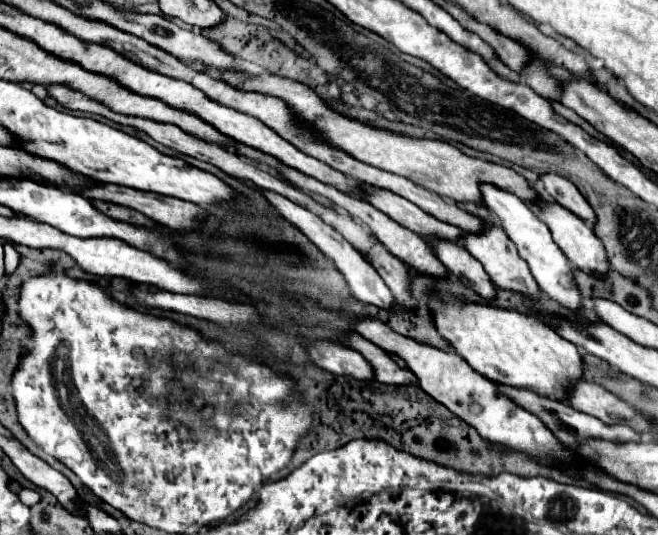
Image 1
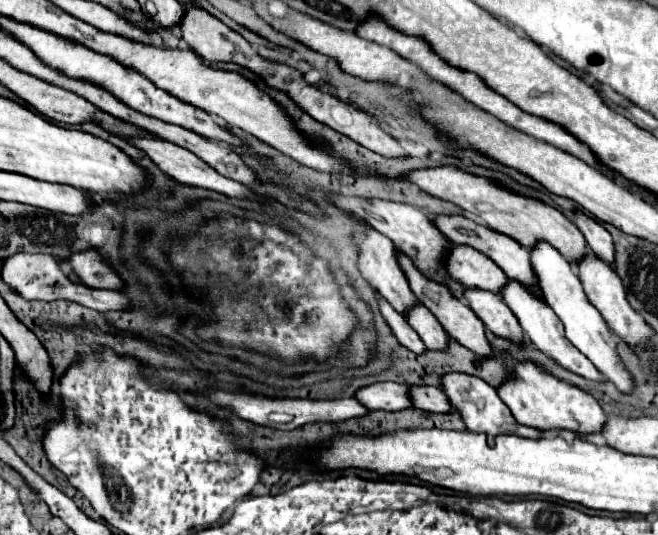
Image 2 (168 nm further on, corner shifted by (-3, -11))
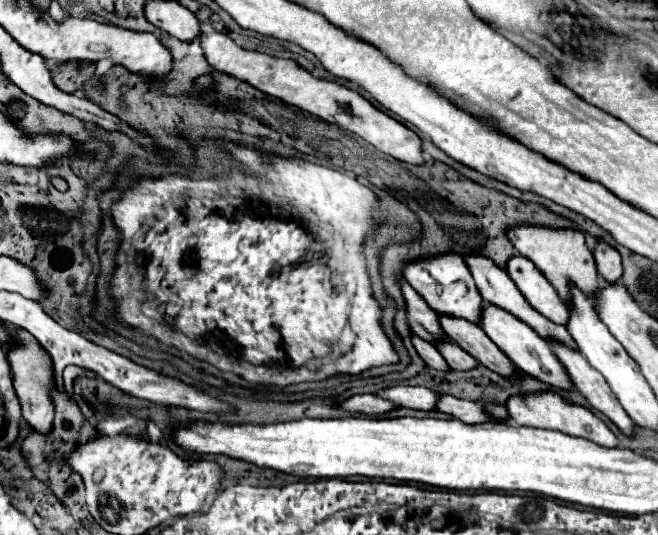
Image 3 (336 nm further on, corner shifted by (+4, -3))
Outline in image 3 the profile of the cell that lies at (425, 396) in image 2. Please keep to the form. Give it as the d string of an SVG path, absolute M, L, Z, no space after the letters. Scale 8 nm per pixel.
M437 394L437 410L451 414L453 418L459 418L461 422L467 424L477 424L477 422L485 422L489 420L489 416L485 416L485 412L481 412L481 406L477 402L471 400L459 400L453 398L449 394Z

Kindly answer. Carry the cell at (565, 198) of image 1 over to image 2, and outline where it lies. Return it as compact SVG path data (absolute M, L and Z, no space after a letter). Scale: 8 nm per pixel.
M574 212L570 218L576 222L578 230L584 234L592 254L596 258L604 260L606 264L614 264L616 254L614 254L614 242L612 242L610 232L602 224L598 224L596 220L590 220L588 216L584 216L582 212Z

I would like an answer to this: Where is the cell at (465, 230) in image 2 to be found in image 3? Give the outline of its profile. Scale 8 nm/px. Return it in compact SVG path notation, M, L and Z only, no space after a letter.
M521 254L511 256L507 260L507 274L537 312L555 324L565 324L565 316L569 316L565 312L565 304L559 300L553 284L549 284L543 272L529 258Z

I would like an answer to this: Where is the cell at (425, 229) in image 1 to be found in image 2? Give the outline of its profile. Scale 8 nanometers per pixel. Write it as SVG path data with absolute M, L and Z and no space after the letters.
M454 246L450 250L446 272L466 288L488 290L494 294L500 294L500 284L508 280L506 274L488 256L470 246Z

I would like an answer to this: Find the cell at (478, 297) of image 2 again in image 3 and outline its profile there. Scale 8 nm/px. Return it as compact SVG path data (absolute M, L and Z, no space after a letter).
M489 304L489 306L483 308L483 312L481 312L481 322L479 322L479 324L481 324L481 328L485 330L485 334L489 334L489 338L491 338L491 340L509 356L509 360L511 360L515 366L519 366L523 372L527 372L527 374L531 374L531 376L535 376L535 378L539 378L539 380L551 384L553 388L561 388L561 390L573 388L571 378L567 376L565 368L559 364L559 360L557 360L555 354L551 352L549 344L547 344L537 332L533 332L533 328L529 328L529 324L517 320L517 316L505 312L505 310L501 310L501 308L493 306L493 304Z

